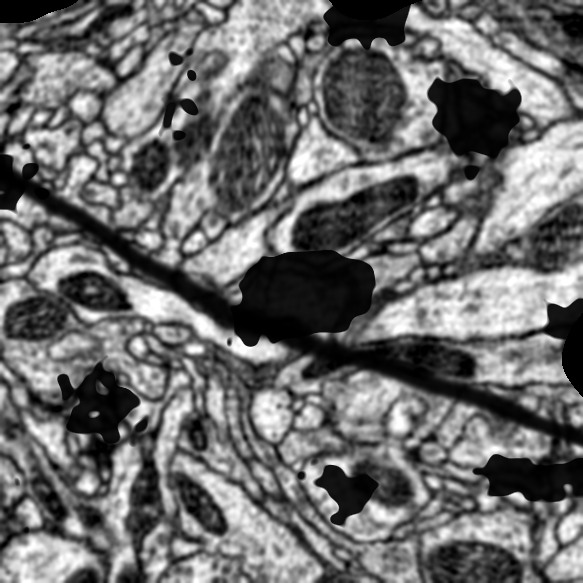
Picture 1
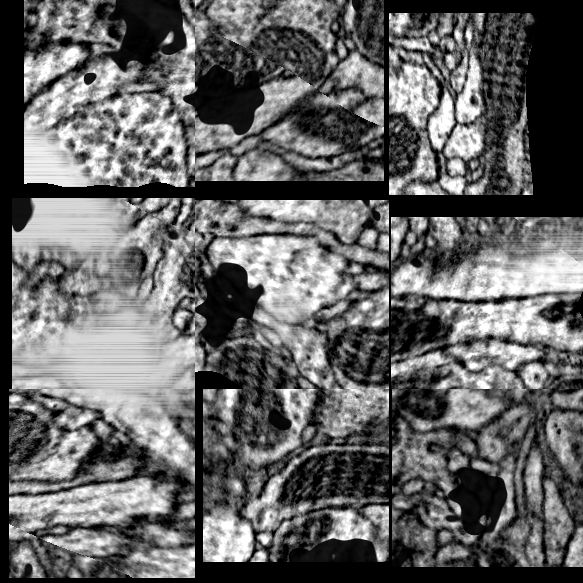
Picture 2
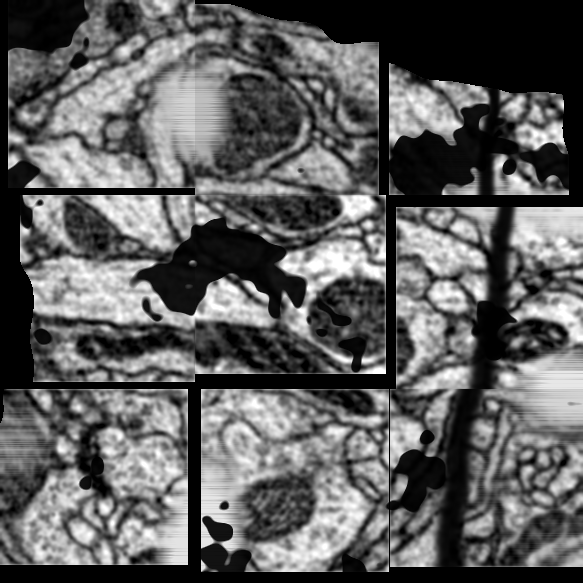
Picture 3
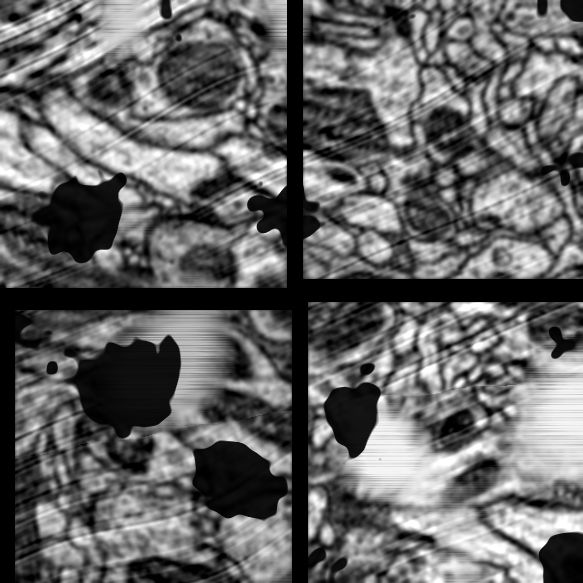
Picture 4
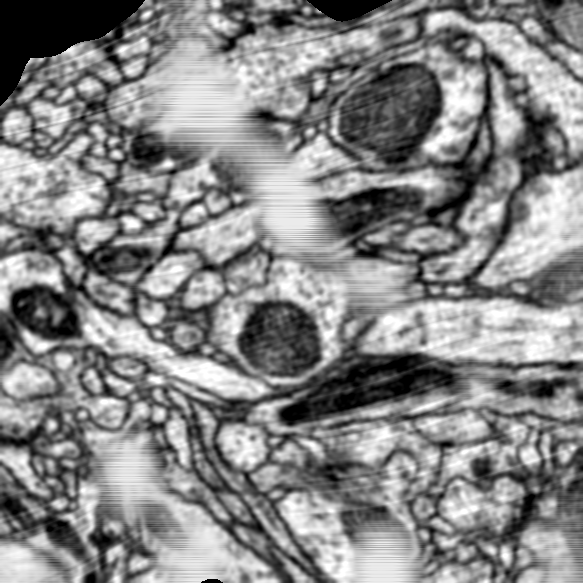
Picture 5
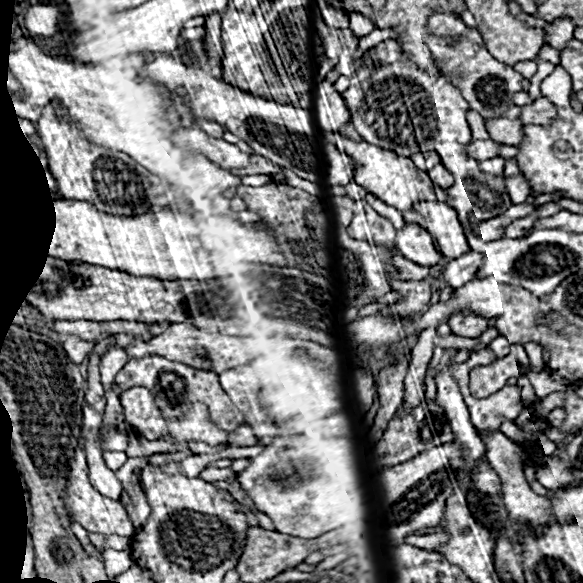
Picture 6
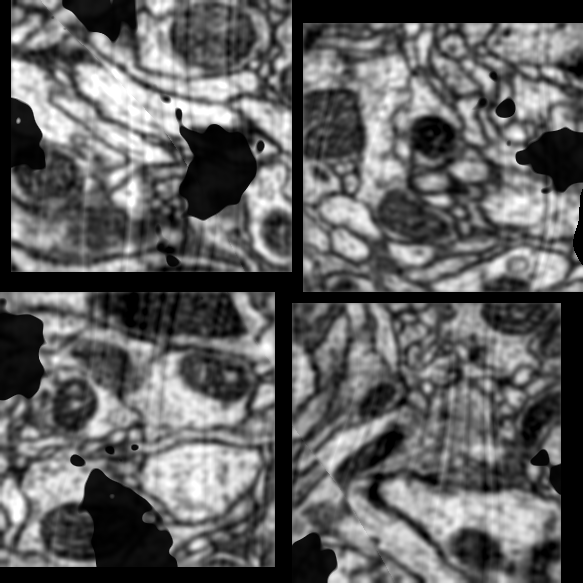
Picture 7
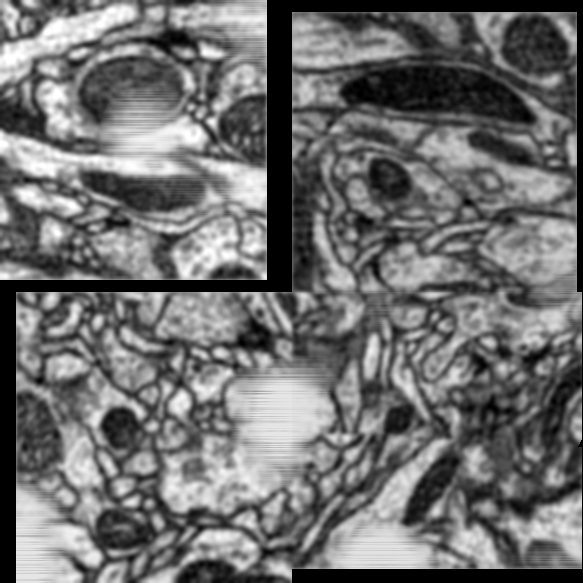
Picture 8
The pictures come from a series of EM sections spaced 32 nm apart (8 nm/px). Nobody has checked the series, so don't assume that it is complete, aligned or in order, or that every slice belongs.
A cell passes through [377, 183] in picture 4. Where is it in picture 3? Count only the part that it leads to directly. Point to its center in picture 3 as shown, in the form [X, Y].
[463, 228]

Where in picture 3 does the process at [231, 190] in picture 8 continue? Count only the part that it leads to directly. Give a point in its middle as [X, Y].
[446, 256]

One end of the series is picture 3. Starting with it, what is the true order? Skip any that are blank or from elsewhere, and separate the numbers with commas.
3, 5, 1, 6, 8, 2, 7, 4

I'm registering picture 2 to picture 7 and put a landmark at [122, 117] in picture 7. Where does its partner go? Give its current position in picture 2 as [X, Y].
[98, 519]

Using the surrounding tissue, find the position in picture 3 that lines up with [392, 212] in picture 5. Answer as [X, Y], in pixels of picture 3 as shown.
[225, 196]

